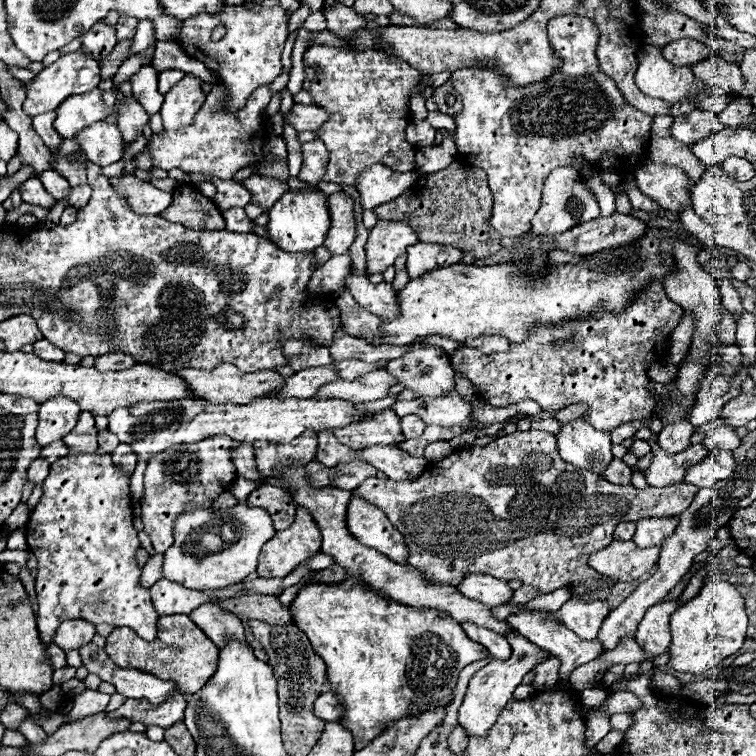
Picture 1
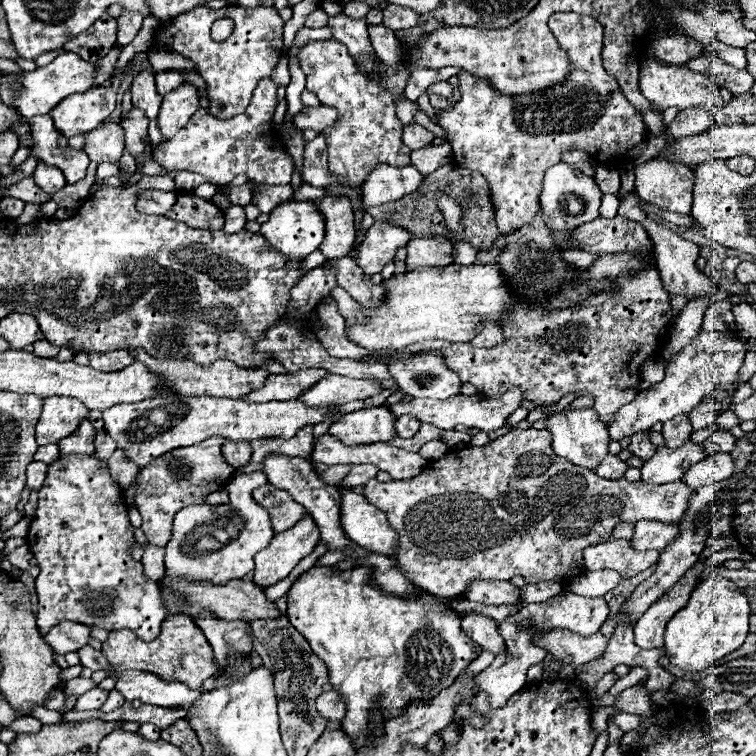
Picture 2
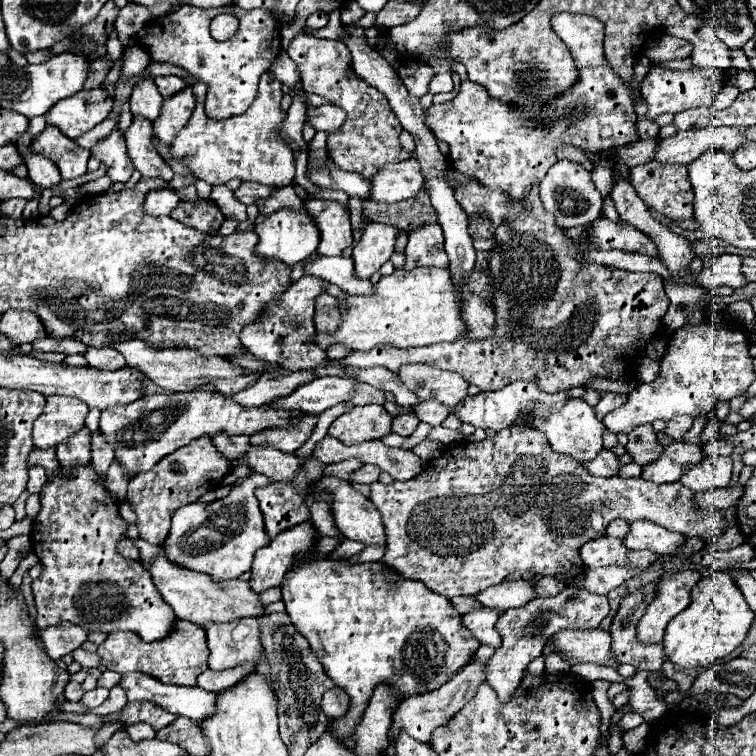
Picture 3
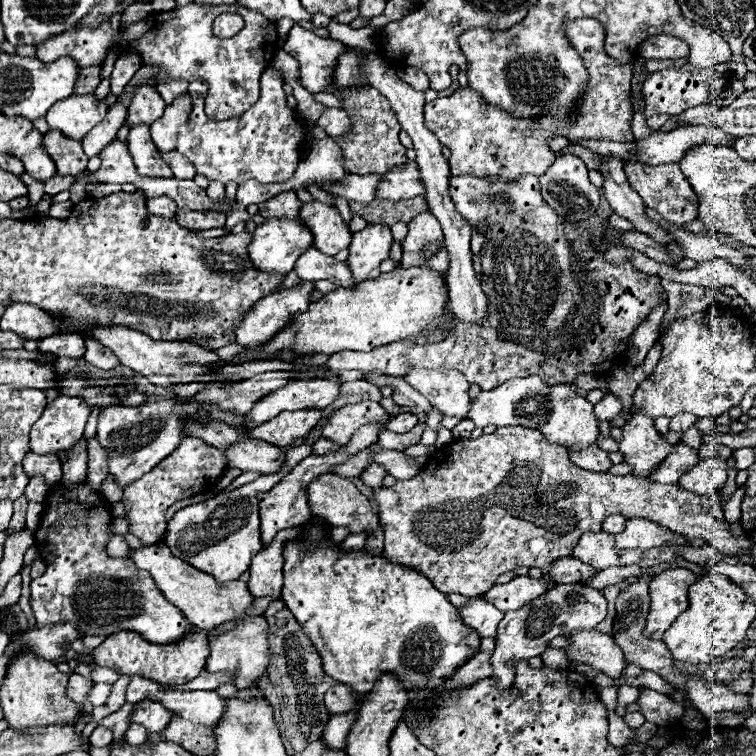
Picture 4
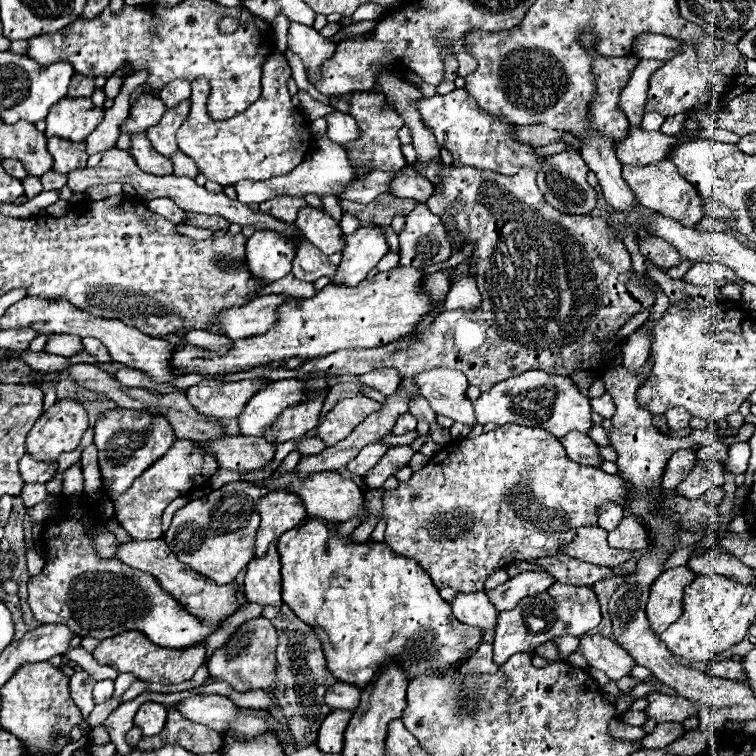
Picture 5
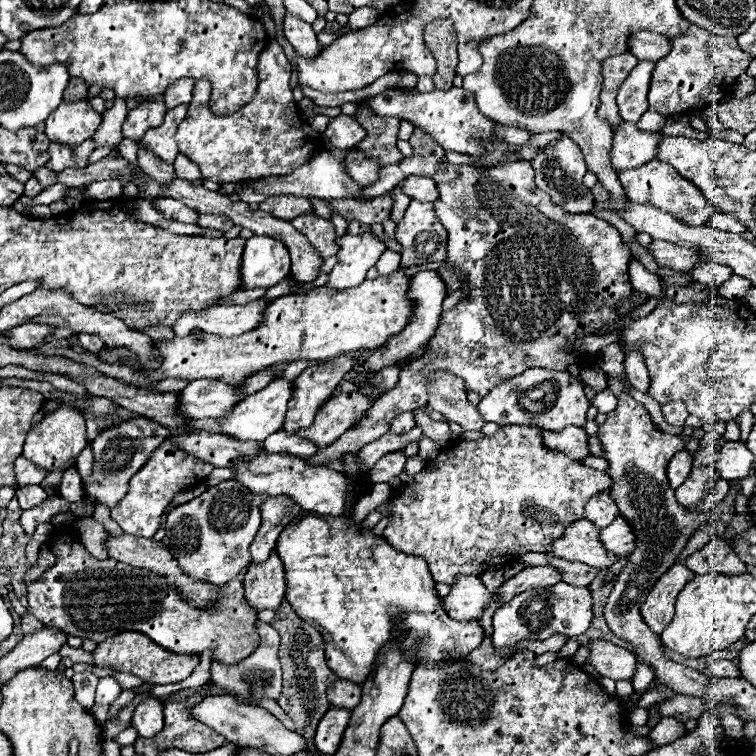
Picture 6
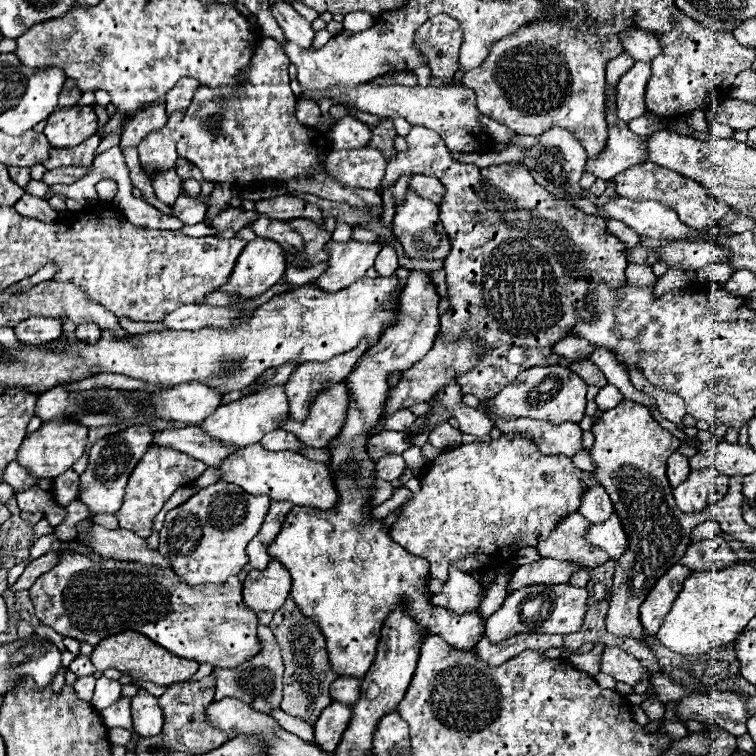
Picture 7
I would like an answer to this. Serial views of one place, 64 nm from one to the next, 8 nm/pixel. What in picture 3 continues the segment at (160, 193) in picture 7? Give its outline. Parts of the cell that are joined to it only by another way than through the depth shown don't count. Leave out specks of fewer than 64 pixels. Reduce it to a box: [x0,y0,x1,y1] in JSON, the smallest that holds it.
[124,116,174,180]

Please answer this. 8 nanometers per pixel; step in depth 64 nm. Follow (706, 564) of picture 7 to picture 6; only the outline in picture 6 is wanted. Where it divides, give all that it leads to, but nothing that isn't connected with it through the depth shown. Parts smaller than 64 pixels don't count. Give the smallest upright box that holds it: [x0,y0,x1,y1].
[686,538,748,574]

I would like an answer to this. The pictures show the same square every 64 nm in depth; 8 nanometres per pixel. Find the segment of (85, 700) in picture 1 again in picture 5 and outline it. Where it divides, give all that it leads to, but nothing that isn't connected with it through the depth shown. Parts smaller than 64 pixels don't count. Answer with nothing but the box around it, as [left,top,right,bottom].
[93,680,114,704]

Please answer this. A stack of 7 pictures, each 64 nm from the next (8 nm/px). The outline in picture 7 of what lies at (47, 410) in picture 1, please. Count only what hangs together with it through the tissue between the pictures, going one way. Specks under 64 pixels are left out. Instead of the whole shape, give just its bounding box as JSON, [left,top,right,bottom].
[18,420,88,478]

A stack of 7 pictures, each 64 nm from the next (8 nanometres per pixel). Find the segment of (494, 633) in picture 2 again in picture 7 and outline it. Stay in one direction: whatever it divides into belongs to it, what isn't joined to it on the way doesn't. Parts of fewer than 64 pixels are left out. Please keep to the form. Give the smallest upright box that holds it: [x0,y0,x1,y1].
[434,568,486,614]

